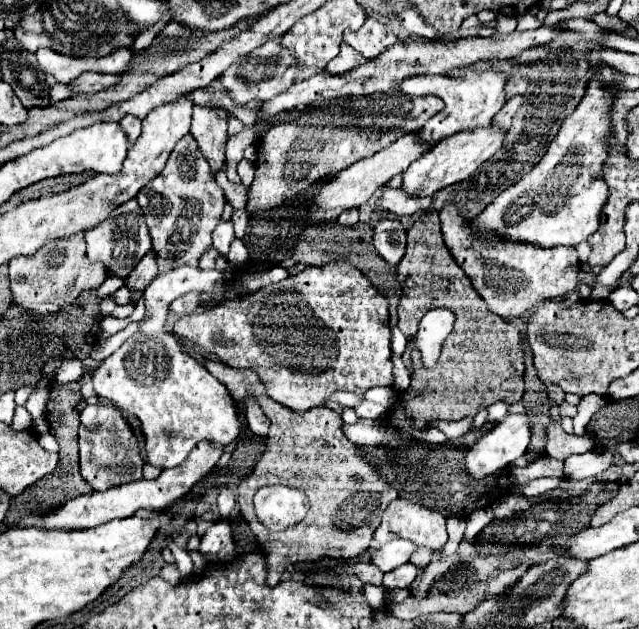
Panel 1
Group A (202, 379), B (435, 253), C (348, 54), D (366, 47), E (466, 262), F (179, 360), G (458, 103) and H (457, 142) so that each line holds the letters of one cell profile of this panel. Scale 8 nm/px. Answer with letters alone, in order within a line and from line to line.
A F
B
C
D
E
G
H

